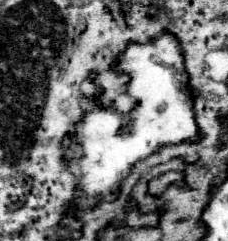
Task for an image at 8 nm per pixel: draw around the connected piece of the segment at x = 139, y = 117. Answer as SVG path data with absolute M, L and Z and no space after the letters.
M165 31L147 43L129 43L117 57L115 71L131 77L127 83L127 97L133 101L133 107L129 111L119 111L115 103L105 105L97 101L95 95L99 89L93 83L93 75L89 75L81 85L83 117L73 125L73 133L65 137L65 147L79 147L79 157L69 161L79 165L79 185L89 197L89 207L97 207L99 201L117 201L121 183L137 161L159 153L167 145L199 141L199 127L193 111L195 97L187 91L189 73L185 71L185 55L181 41L177 41L173 33Z

